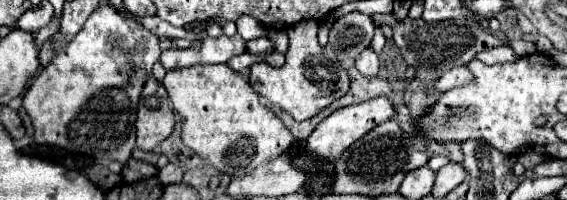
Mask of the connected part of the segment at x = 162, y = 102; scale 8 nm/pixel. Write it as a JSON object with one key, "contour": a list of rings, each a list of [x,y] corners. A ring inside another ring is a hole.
{"contour":[[[150,76],[144,84],[138,120],[136,120],[136,146],[142,150],[154,150],[174,130],[174,114],[168,108],[168,94],[160,80]]]}

